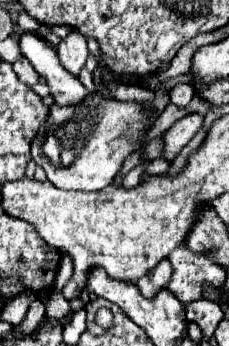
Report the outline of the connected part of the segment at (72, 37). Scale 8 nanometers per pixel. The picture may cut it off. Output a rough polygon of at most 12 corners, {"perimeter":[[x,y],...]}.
{"perimeter":[[71,32],[57,46],[61,64],[79,74],[89,56],[87,40]]}

